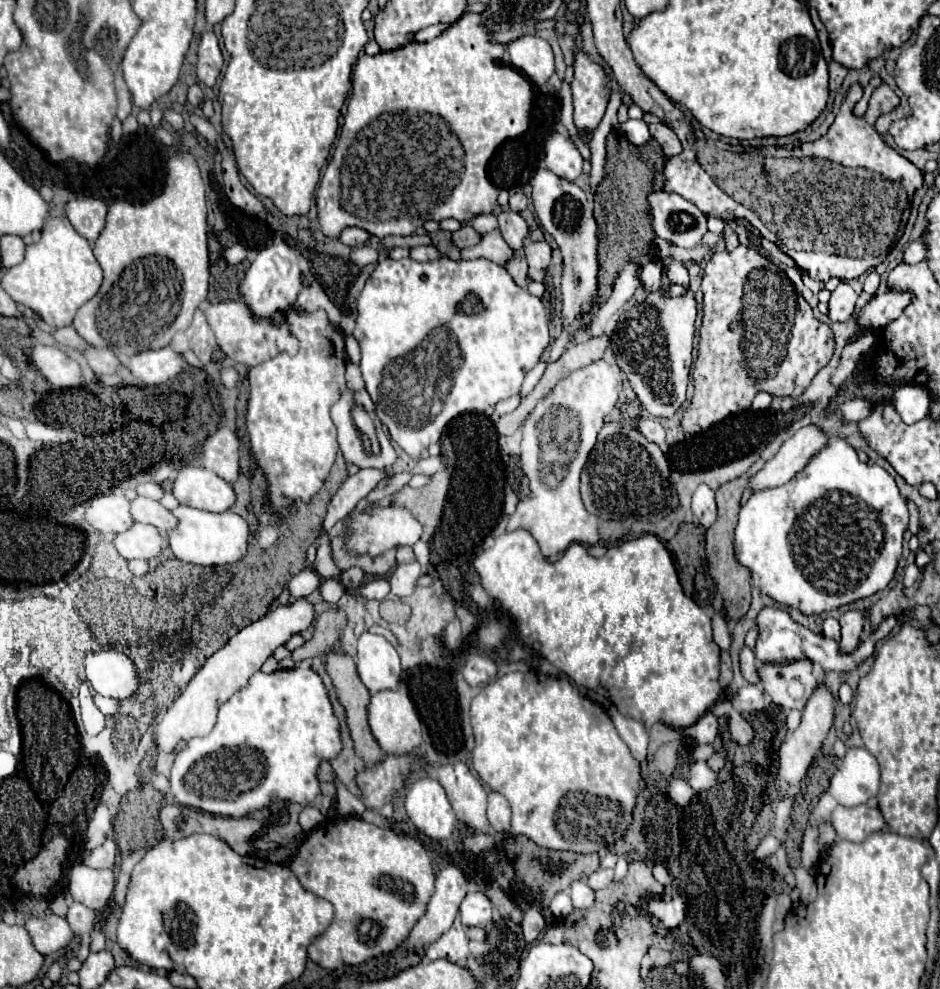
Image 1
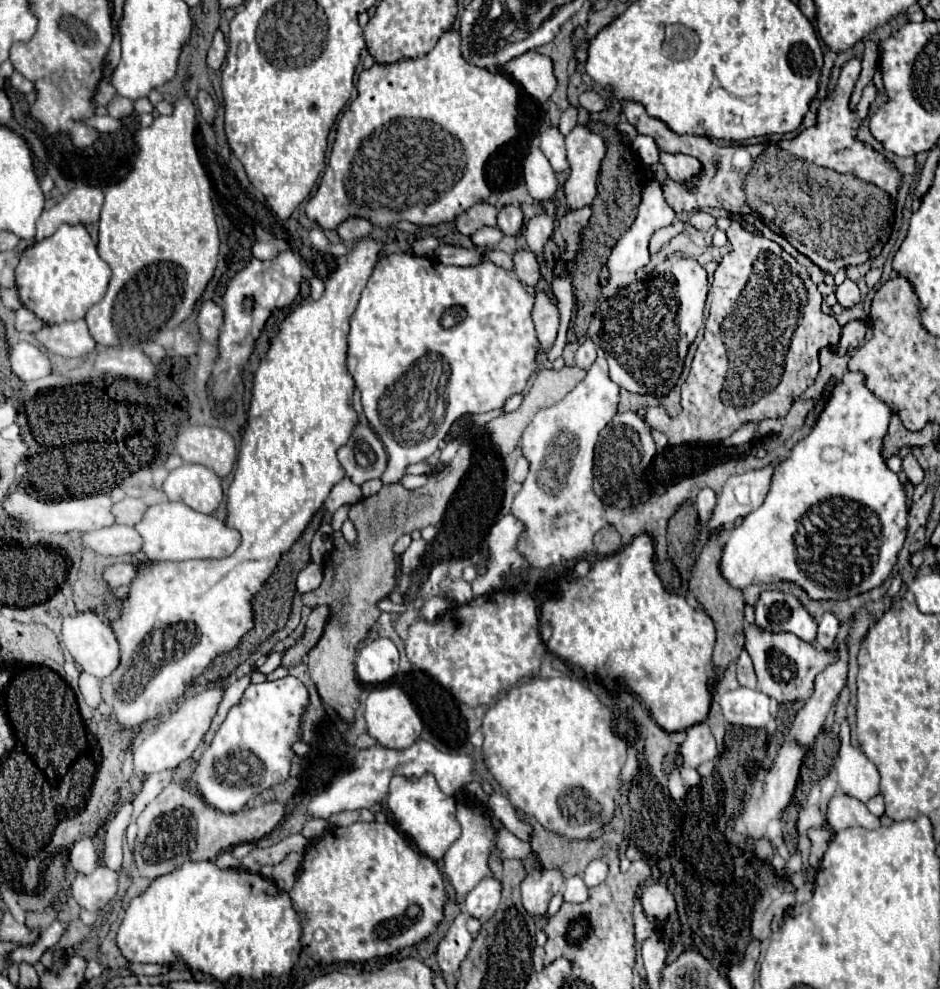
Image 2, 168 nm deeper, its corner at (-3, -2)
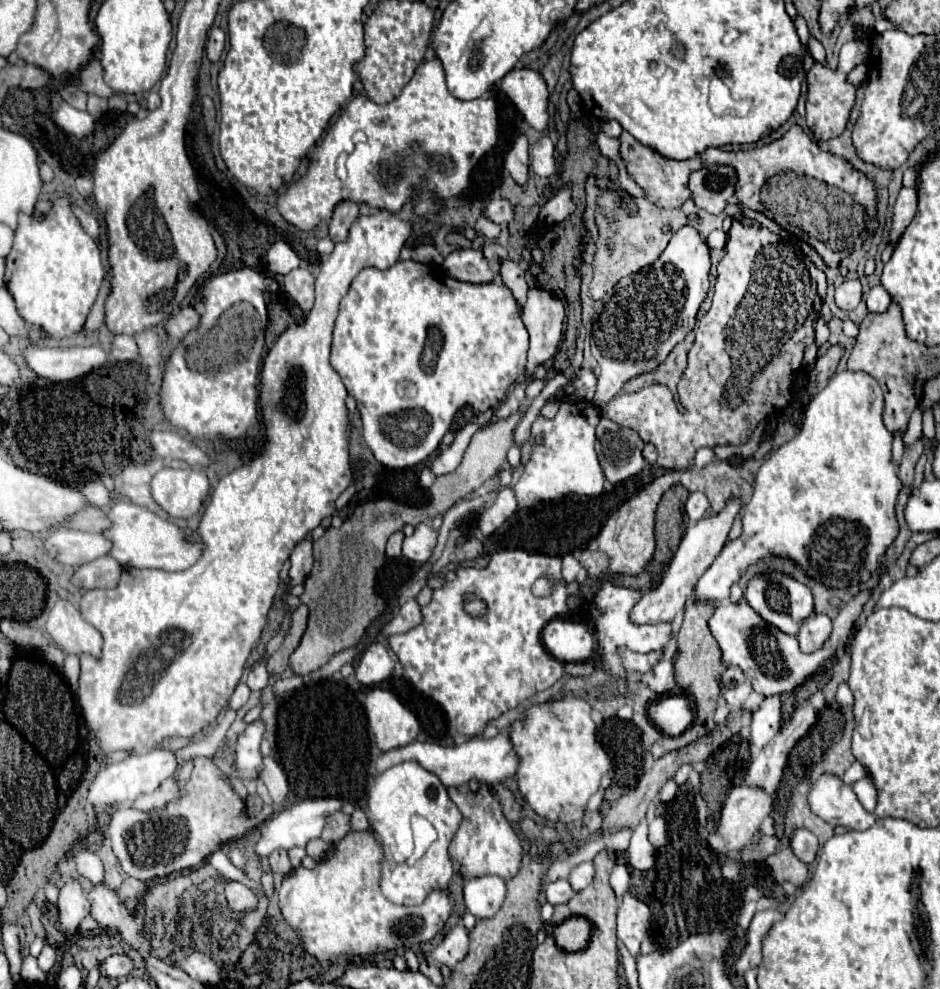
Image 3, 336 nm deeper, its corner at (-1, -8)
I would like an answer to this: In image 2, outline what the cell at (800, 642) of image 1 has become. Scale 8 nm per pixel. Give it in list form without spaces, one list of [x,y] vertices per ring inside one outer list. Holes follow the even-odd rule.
[[[765,590],[755,604],[755,624],[771,632],[791,632],[805,642],[815,640],[817,624],[805,606],[789,592]]]

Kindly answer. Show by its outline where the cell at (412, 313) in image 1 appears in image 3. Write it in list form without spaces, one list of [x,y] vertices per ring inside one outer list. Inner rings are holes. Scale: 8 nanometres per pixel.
[[[401,260],[387,270],[367,268],[353,280],[339,306],[331,366],[357,400],[363,438],[373,456],[387,468],[403,470],[425,464],[437,452],[441,438],[463,406],[471,406],[475,414],[499,406],[525,370],[527,346],[529,336],[519,306],[499,274],[494,282],[469,284],[449,278],[439,268]]]

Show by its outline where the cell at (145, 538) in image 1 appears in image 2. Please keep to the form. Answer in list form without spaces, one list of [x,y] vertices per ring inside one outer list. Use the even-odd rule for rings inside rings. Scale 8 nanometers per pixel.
[[[107,526],[99,530],[85,532],[81,536],[81,546],[91,548],[103,556],[123,556],[139,552],[139,534],[133,526]]]

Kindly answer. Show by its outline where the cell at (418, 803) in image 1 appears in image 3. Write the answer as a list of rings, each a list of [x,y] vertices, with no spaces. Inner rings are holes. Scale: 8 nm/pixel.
[[[403,762],[391,766],[387,772],[379,774],[373,780],[367,796],[365,814],[371,822],[373,836],[383,846],[383,852],[387,856],[381,874],[381,890],[391,902],[413,906],[421,904],[425,896],[435,888],[447,890],[447,884],[453,876],[453,862],[447,856],[447,846],[461,824],[461,814],[435,774],[421,768],[417,762]],[[413,816],[425,818],[435,828],[437,840],[415,864],[409,864],[409,858],[415,850],[415,834],[411,826]]]

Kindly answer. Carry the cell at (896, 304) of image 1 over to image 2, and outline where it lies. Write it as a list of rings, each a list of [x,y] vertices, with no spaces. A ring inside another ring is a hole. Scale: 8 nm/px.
[[[851,320],[849,324],[845,324],[843,330],[841,330],[841,338],[839,338],[839,344],[837,344],[835,352],[837,352],[839,356],[843,356],[843,354],[855,350],[855,348],[859,346],[859,342],[863,340],[865,330],[867,330],[865,324],[859,322],[859,320]]]

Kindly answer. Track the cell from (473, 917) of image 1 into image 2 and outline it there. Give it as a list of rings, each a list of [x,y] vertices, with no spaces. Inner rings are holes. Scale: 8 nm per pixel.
[[[485,878],[465,896],[463,906],[471,916],[483,922],[495,914],[499,900],[501,900],[501,882],[497,878]]]

